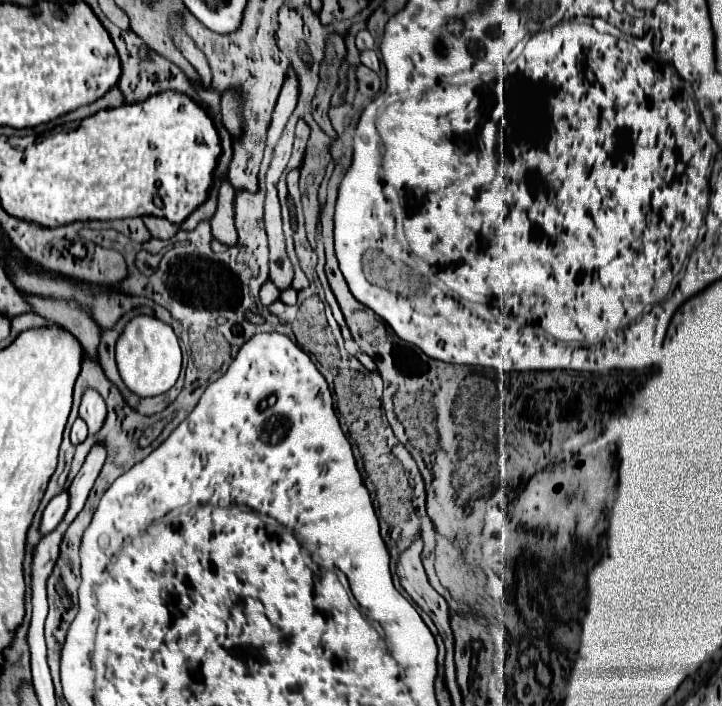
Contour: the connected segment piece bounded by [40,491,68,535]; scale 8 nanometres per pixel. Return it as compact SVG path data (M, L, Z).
M62 491L62 493L56 495L56 497L48 503L48 507L44 509L42 521L40 521L40 533L42 533L42 535L50 533L50 531L60 523L60 519L62 519L64 513L66 513L66 509L68 509L68 493Z

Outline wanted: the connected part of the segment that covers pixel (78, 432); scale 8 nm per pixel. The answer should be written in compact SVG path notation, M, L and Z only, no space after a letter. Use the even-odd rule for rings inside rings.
M76 419L76 421L74 421L74 425L72 425L72 433L70 433L70 441L72 441L72 445L82 443L82 441L86 439L86 435L88 435L86 423L84 423L82 419Z

